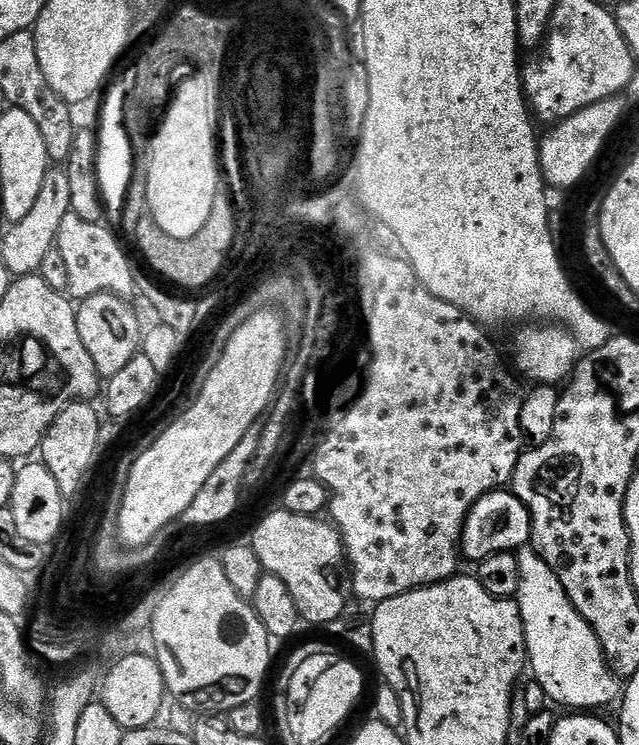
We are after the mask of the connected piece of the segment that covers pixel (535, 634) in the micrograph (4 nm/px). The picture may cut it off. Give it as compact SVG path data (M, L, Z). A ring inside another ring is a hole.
M525 546L519 549L515 553L515 558L518 562L518 590L514 599L522 614L524 644L528 648L526 664L532 672L531 675L542 686L545 697L551 703L553 700L556 704L565 704L568 710L598 710L594 708L604 708L612 703L615 705L622 692L621 681L604 659L604 651L594 630L588 625L586 618L578 614L562 582L558 582L558 574L554 574L554 570L546 566L535 547Z

